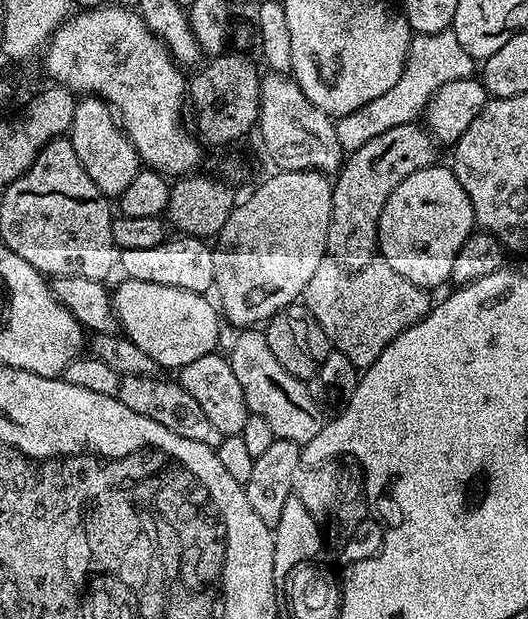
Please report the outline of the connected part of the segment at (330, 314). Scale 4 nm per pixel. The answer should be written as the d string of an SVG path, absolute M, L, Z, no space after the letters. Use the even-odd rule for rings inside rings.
M374 258L361 268L346 268L337 260L322 260L315 278L307 282L303 303L311 310L315 322L323 326L330 345L347 354L358 370L372 366L375 358L383 354L386 346L403 330L415 326L426 316L431 307L430 293L403 278L399 270L391 270L387 261Z

